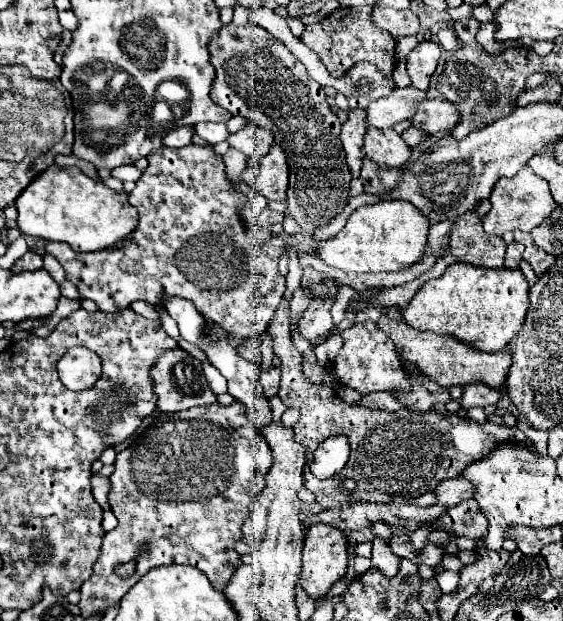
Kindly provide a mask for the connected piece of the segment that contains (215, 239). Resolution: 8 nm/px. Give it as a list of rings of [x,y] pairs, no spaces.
[[[193,146],[189,150],[159,148],[147,156],[149,166],[135,190],[129,194],[131,206],[139,212],[139,228],[131,232],[119,248],[79,256],[79,252],[71,252],[67,244],[45,244],[45,252],[59,260],[65,270],[65,278],[77,286],[81,298],[93,300],[101,312],[111,314],[125,310],[133,300],[163,306],[163,296],[181,296],[193,302],[199,314],[207,316],[207,320],[215,322],[233,336],[251,338],[265,332],[285,292],[285,276],[277,270],[279,254],[285,250],[285,238],[273,236],[269,242],[259,242],[259,266],[255,266],[253,238],[245,234],[241,218],[241,206],[247,200],[247,194],[239,194],[231,188],[221,156],[217,158],[213,152],[207,154],[207,150],[209,148],[205,146]]]

